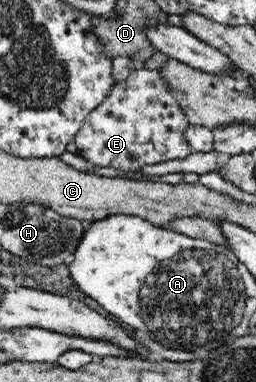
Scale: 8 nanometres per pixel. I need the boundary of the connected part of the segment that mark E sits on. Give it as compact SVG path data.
M140 67L132 70L125 81L114 85L106 99L86 116L82 127L74 137L76 154L96 167L108 166L123 171L137 171L146 165L186 159L193 153L184 137L185 129L191 125L189 117L174 98L174 92L168 80L161 74L161 70Z

